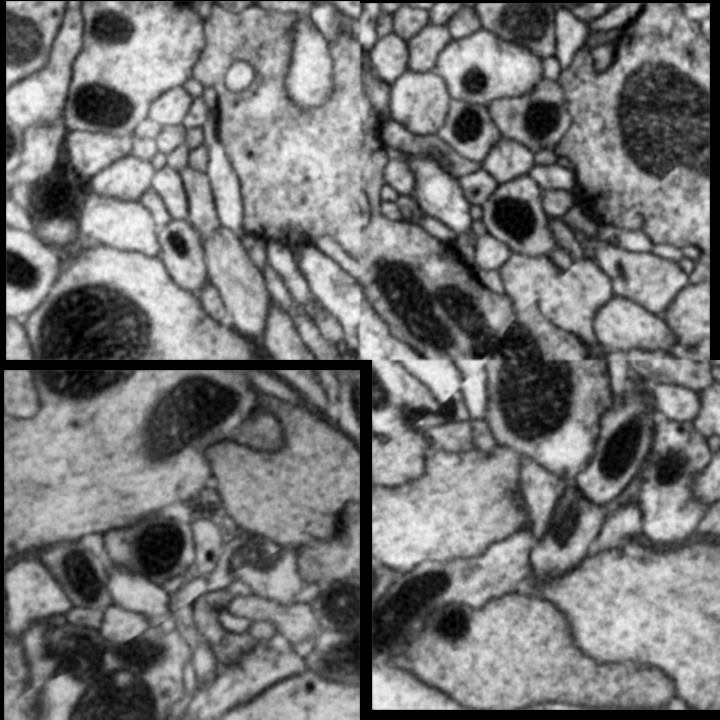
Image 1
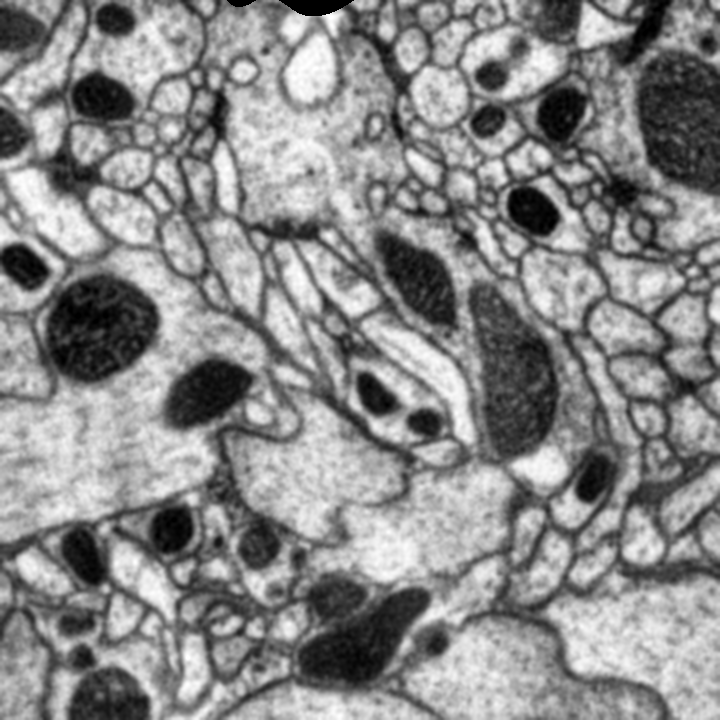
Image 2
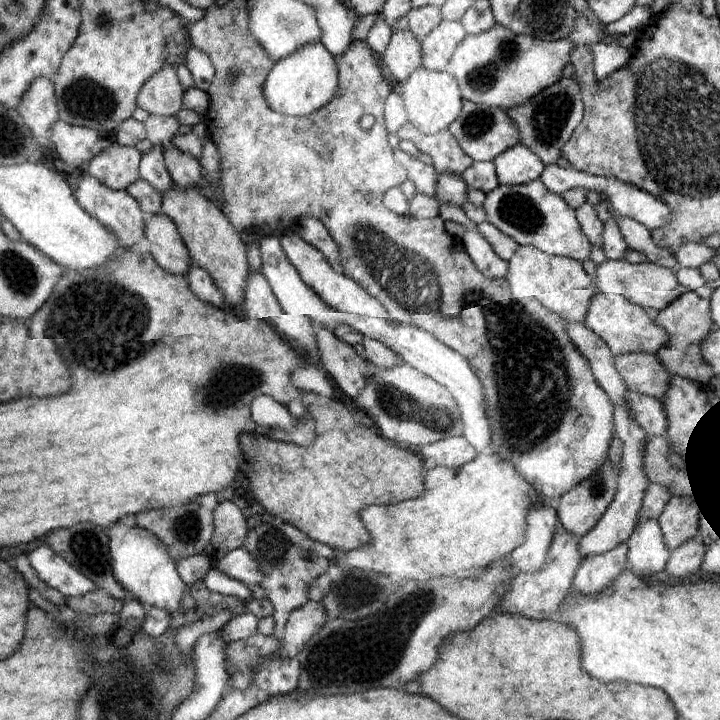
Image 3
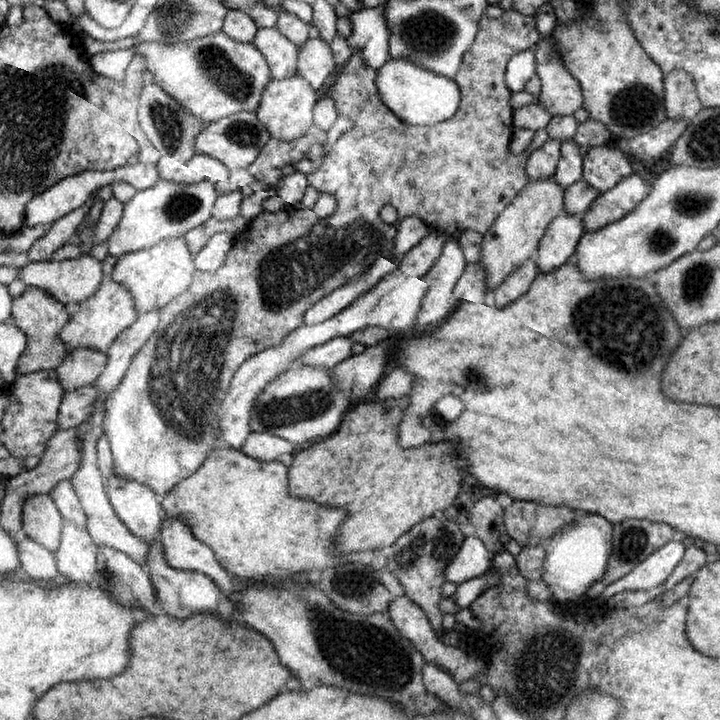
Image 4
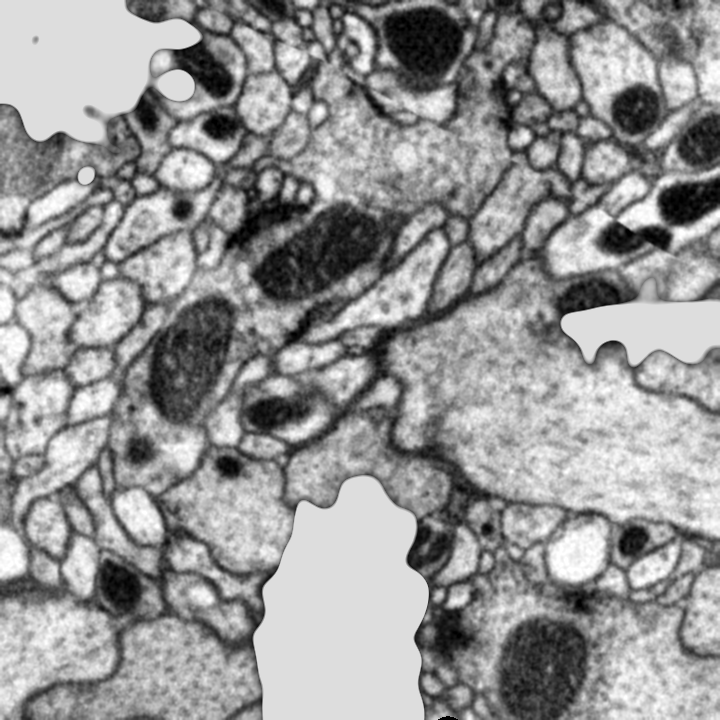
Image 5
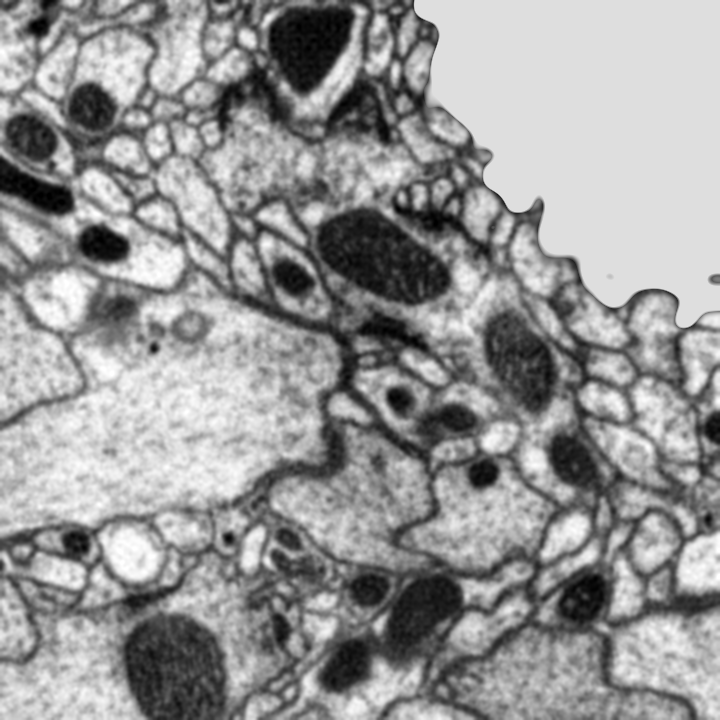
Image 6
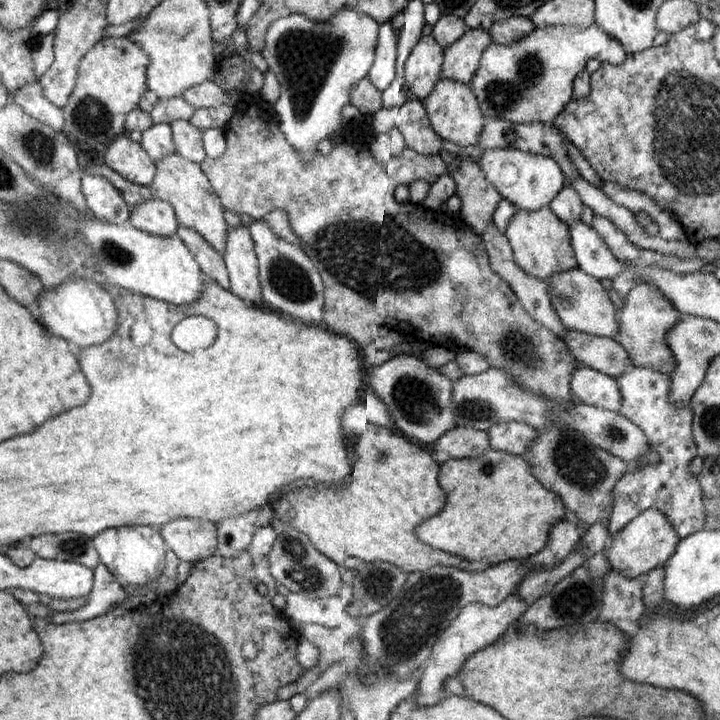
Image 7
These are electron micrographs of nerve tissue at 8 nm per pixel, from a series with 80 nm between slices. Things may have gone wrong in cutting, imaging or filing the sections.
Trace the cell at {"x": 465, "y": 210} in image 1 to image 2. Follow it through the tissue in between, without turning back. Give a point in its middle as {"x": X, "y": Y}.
{"x": 461, "y": 187}

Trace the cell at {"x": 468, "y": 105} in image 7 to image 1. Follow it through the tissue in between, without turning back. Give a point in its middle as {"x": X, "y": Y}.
{"x": 420, "y": 103}

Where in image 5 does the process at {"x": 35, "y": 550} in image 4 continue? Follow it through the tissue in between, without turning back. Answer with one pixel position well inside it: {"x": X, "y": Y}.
{"x": 45, "y": 572}

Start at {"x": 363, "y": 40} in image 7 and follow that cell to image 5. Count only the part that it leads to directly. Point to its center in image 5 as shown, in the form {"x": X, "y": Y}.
{"x": 424, "y": 41}

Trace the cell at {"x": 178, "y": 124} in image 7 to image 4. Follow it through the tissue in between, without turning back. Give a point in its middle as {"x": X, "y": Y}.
{"x": 541, "y": 165}

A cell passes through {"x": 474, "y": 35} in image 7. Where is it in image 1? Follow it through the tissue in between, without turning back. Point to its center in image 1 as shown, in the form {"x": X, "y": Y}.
{"x": 425, "y": 49}

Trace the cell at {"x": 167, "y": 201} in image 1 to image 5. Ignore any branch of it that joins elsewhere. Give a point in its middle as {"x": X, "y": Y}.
{"x": 568, "y": 163}

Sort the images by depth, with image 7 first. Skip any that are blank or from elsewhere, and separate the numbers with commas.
7, 6, 5, 4, 3, 2, 1

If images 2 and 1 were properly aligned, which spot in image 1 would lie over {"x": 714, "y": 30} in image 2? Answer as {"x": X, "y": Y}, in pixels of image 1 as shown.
{"x": 694, "y": 40}

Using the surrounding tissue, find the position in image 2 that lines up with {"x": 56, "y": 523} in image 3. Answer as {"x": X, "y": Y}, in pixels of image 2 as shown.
{"x": 46, "y": 524}

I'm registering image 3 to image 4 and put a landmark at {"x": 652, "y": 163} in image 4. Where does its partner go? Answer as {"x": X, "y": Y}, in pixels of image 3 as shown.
{"x": 68, "y": 158}

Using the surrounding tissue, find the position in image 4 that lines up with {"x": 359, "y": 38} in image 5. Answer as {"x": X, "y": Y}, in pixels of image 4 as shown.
{"x": 360, "y": 39}

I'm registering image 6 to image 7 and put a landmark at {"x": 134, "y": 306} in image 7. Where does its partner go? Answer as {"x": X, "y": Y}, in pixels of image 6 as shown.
{"x": 134, "y": 298}

